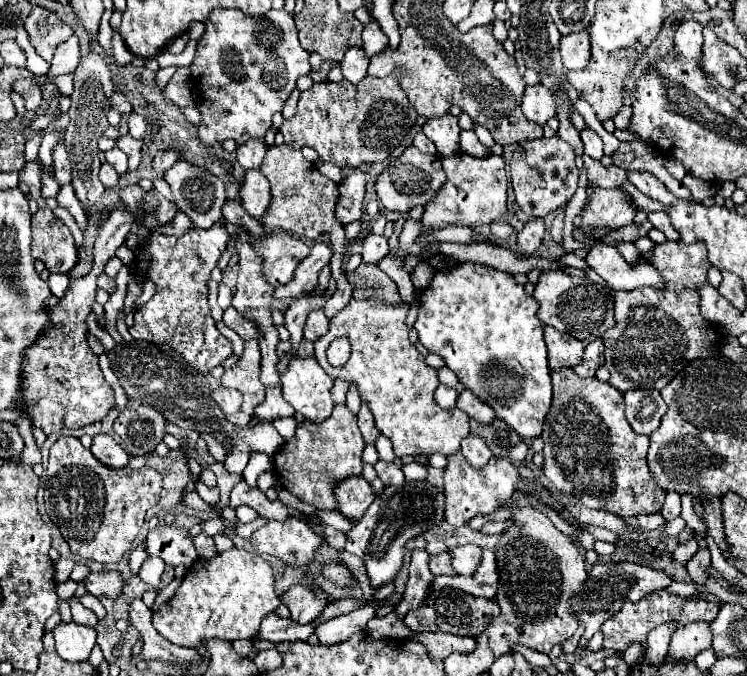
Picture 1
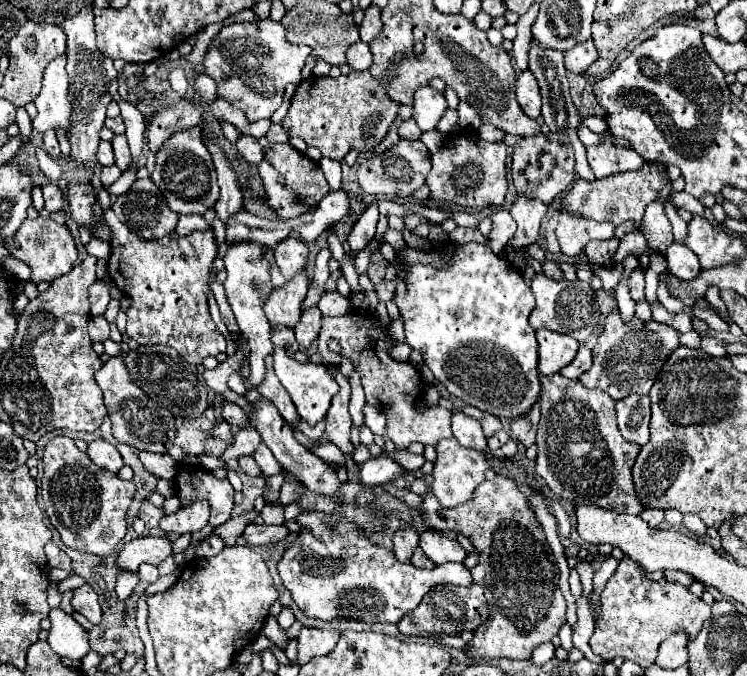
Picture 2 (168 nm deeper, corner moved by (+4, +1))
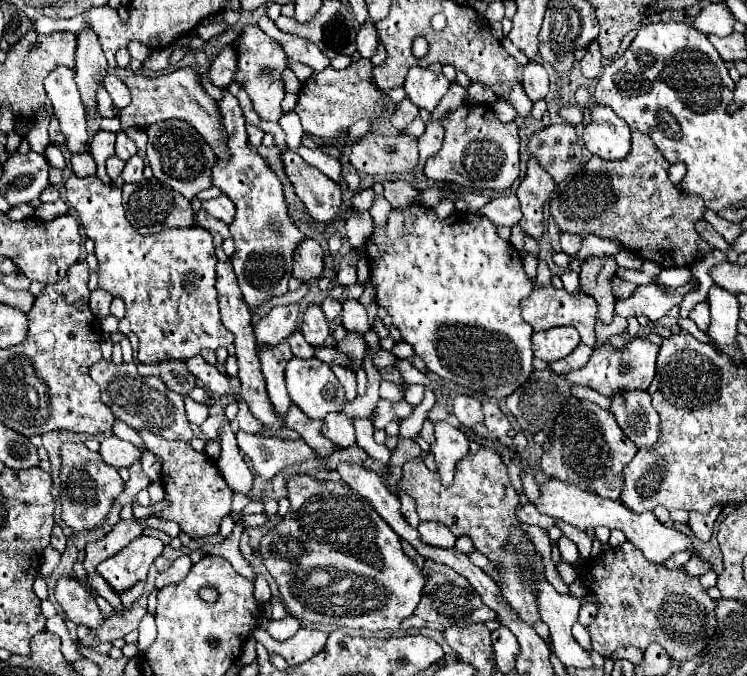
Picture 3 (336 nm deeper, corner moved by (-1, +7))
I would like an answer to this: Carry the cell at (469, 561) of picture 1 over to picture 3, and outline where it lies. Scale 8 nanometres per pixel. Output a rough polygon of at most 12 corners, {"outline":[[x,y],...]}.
{"outline":[[420,522],[422,542],[454,548],[456,536],[444,524]]}

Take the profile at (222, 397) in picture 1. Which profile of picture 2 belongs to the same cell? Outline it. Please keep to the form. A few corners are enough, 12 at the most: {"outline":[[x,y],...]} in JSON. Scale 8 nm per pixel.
{"outline":[[223,402],[223,418],[229,424],[245,426],[247,416],[233,402]]}

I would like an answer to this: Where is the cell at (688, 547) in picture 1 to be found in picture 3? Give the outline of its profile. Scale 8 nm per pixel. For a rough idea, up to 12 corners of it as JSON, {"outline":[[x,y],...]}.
{"outline":[[714,506],[708,514],[690,512],[688,526],[694,536],[708,542],[714,522],[722,512]]}

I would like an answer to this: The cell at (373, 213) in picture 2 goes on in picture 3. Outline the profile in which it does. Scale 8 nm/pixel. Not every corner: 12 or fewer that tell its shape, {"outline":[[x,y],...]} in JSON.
{"outline":[[360,190],[352,200],[356,212],[368,212],[374,190]]}

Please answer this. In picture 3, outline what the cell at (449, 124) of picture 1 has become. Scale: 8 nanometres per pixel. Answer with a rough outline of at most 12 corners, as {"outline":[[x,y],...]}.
{"outline":[[410,68],[404,90],[422,110],[434,112],[450,80]]}

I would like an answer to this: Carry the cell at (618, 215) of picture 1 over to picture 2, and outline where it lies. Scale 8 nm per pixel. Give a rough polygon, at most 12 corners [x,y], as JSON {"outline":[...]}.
{"outline":[[561,212],[557,242],[565,256],[577,256],[591,240],[613,238],[609,222],[581,220]]}

